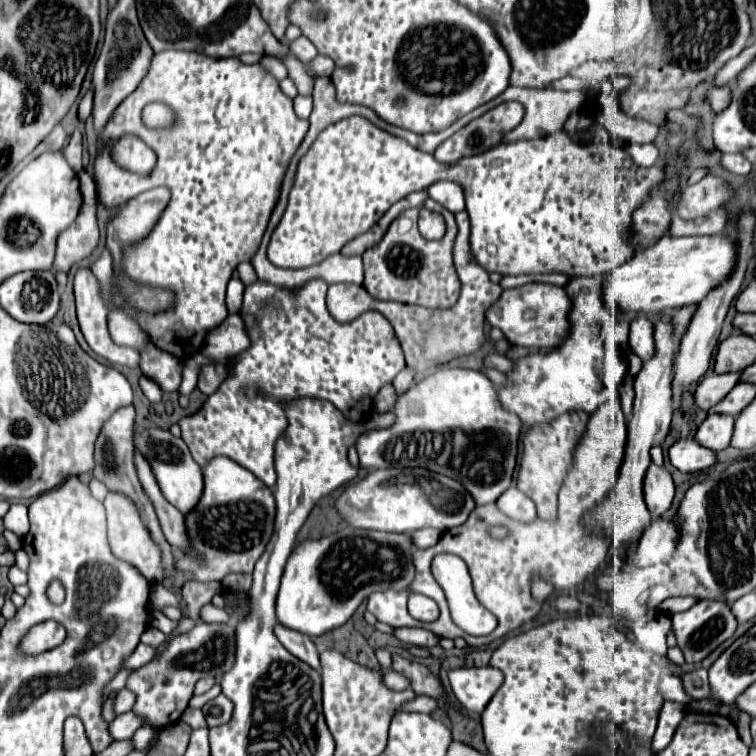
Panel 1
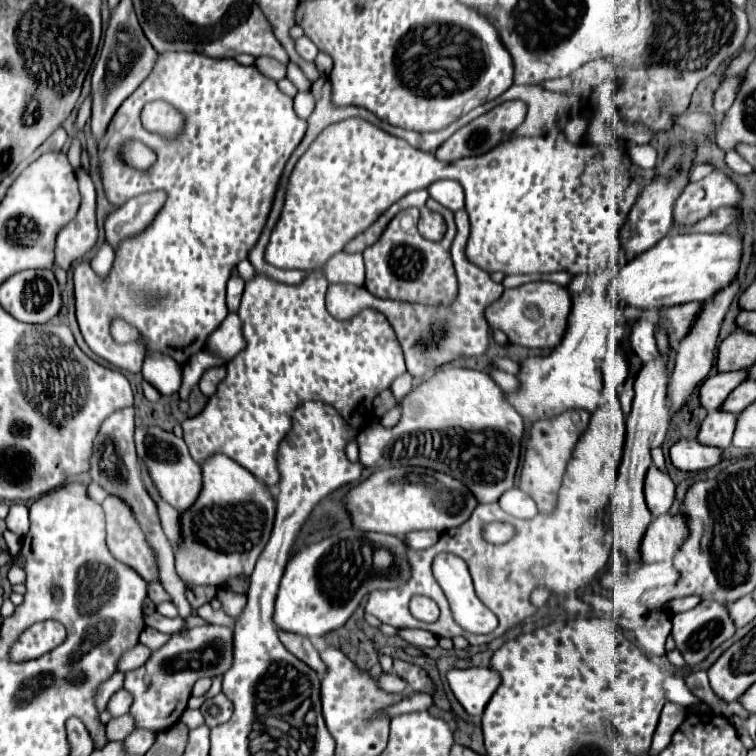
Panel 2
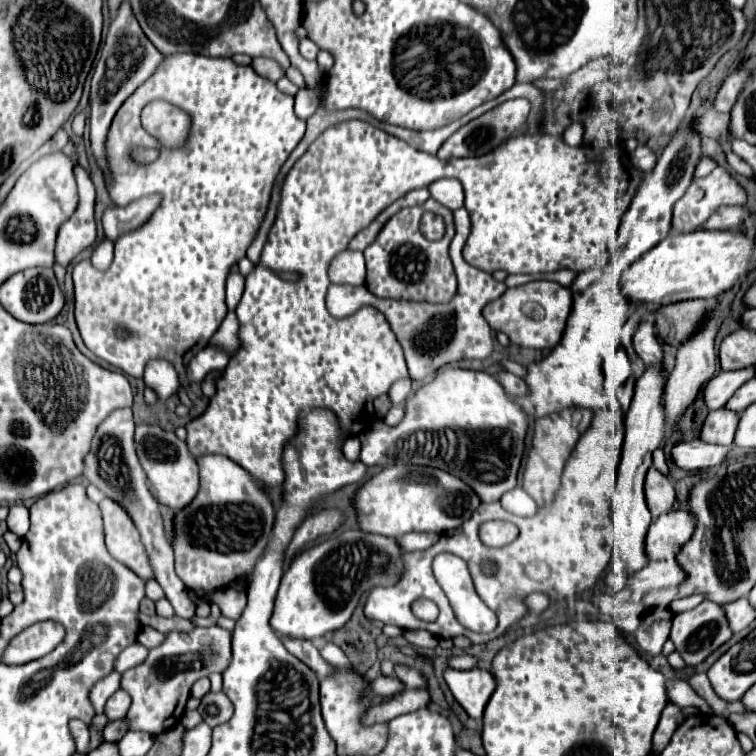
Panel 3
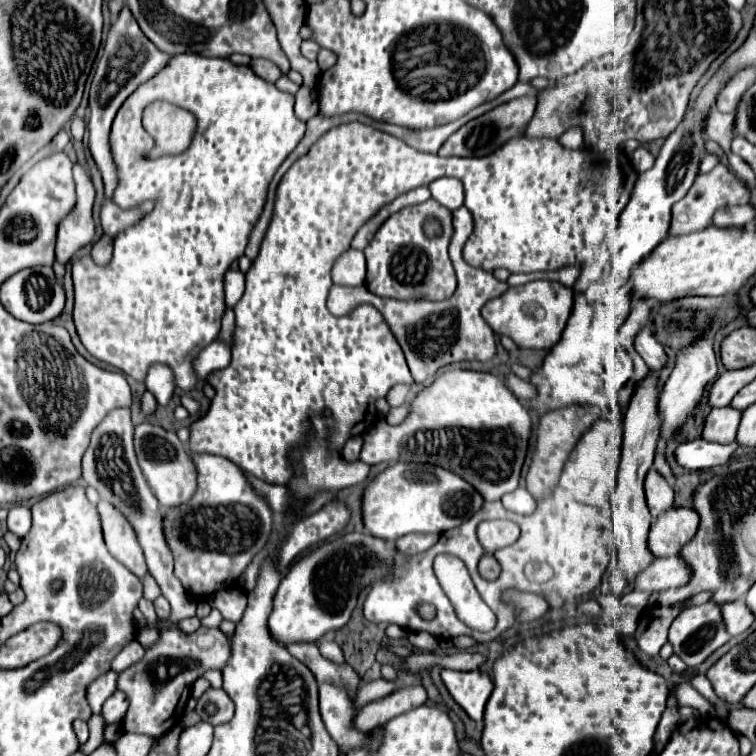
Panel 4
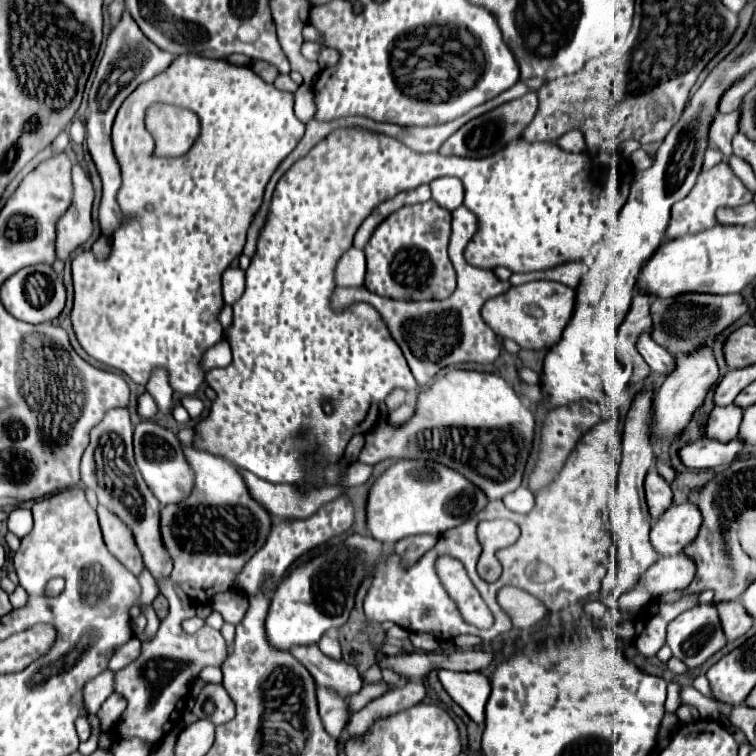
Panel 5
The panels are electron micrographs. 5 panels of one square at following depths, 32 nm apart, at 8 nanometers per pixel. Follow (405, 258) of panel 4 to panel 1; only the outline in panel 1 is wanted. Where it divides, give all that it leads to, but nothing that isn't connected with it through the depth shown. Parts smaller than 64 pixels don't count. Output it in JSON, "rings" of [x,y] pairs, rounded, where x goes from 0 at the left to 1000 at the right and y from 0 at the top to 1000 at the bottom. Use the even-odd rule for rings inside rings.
{"rings":[[[571,262],[563,265],[563,275],[571,280],[582,280],[590,291],[590,310],[585,317],[571,320],[561,317],[550,302],[553,278],[542,275],[529,288],[524,288],[516,302],[511,304],[508,315],[495,325],[487,328],[481,341],[481,381],[489,392],[500,397],[524,397],[540,402],[556,402],[563,407],[593,407],[606,397],[608,373],[598,349],[598,325],[603,315],[603,294],[601,283],[593,280],[587,272],[577,270]]]}

